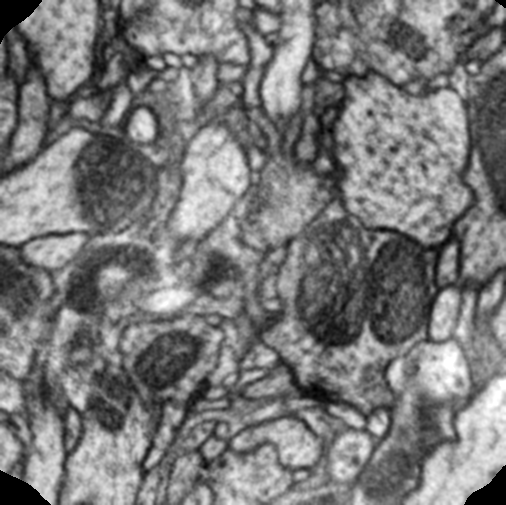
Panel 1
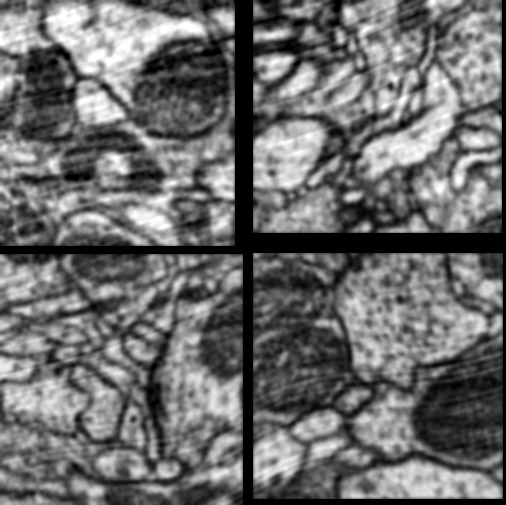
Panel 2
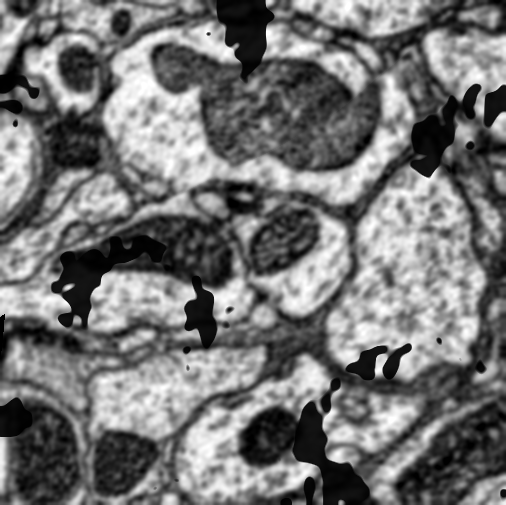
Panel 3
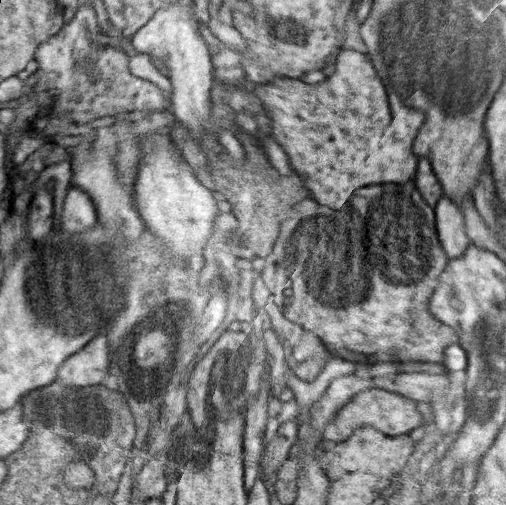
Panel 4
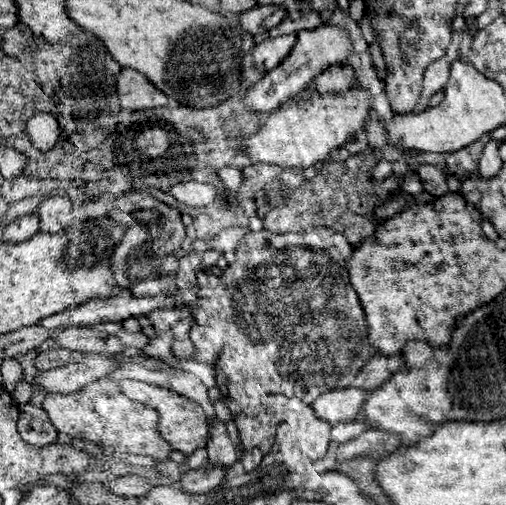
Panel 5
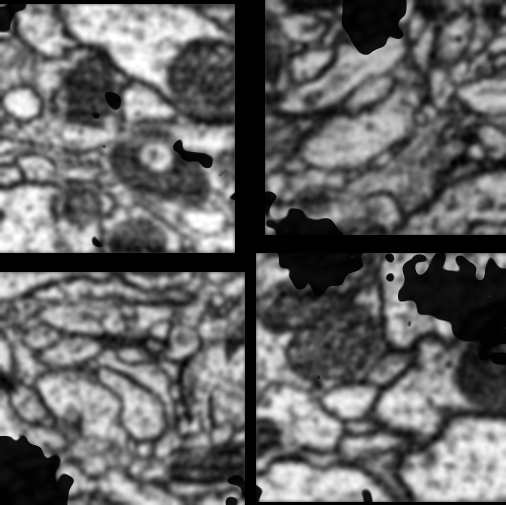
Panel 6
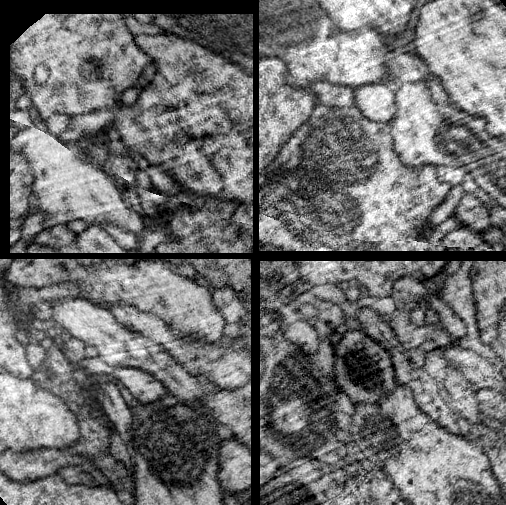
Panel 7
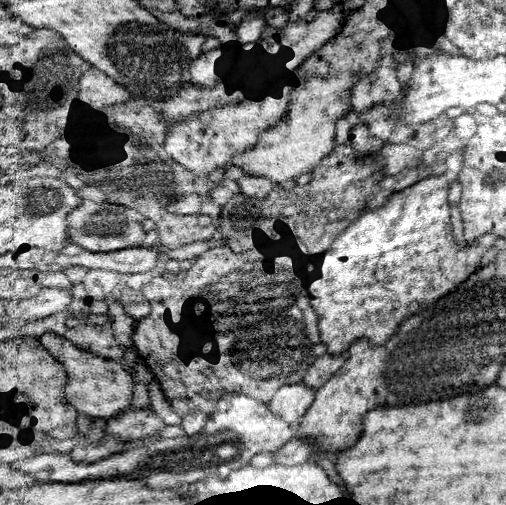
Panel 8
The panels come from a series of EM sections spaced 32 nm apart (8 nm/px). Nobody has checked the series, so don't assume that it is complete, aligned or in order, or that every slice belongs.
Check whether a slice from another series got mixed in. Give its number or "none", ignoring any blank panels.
3

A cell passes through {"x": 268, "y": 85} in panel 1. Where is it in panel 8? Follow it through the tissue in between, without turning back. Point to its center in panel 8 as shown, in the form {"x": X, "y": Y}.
{"x": 443, "y": 82}

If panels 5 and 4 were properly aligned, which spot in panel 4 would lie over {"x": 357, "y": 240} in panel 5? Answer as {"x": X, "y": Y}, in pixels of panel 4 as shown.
{"x": 304, "y": 191}

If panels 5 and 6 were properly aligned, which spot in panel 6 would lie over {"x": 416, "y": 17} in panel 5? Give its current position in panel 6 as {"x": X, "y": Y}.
{"x": 464, "y": 12}

